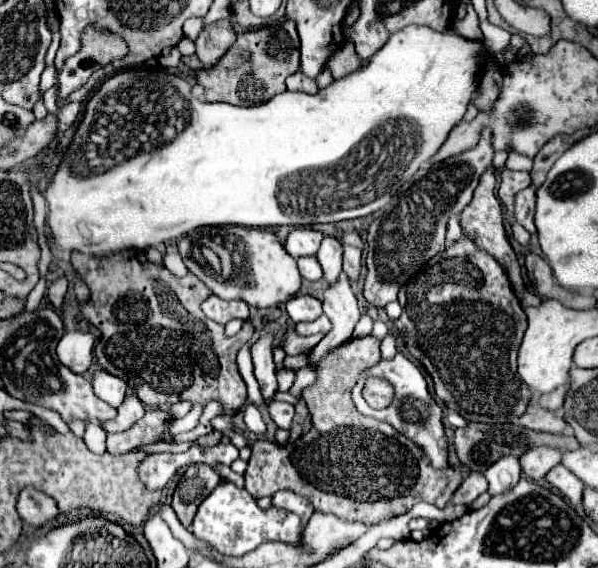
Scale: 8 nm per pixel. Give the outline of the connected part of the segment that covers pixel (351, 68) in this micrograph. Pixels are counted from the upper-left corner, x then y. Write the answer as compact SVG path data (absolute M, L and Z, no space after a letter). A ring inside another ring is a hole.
M345 44L337 54L333 54L333 58L329 58L327 68L331 70L333 78L339 80L351 72L355 72L361 66L361 60L357 58L357 52L353 48L353 44Z

